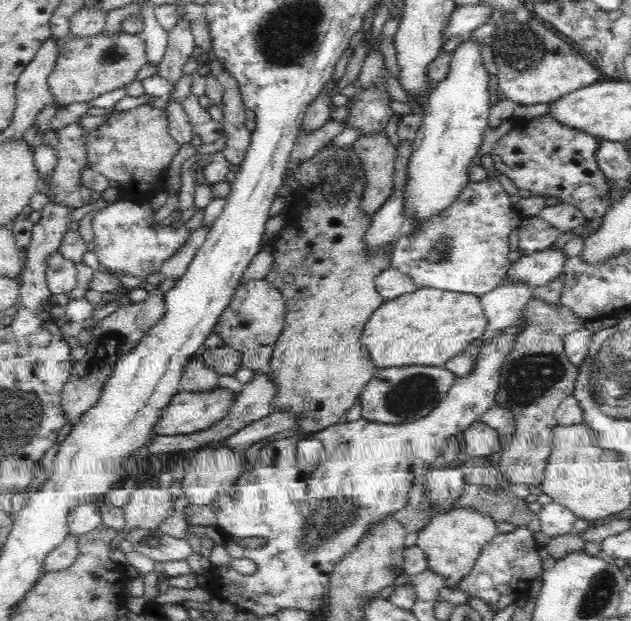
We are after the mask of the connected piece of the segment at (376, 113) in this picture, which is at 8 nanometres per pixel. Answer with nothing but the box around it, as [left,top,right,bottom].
[344,88,393,135]

